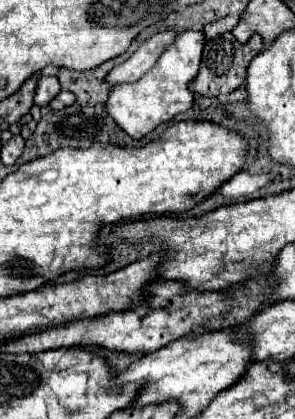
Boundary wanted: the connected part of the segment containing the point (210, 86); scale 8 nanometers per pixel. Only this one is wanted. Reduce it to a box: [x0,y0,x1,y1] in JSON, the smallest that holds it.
[192,32,264,96]

